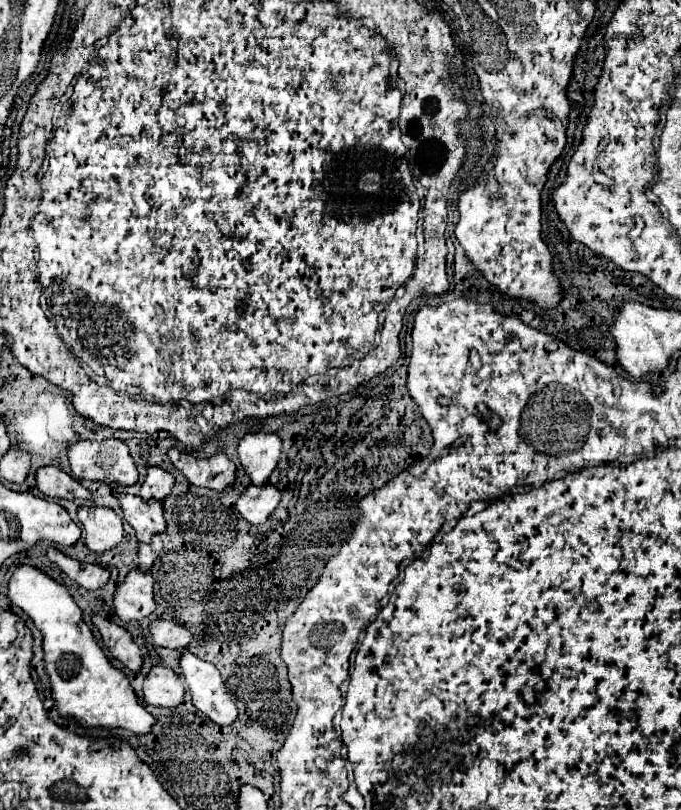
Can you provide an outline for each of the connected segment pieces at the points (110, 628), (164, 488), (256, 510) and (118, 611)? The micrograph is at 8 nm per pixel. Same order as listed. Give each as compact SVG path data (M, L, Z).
M105 621L101 633L103 633L103 641L105 641L107 649L111 651L111 655L117 661L121 661L131 671L141 671L141 665L143 665L141 651L125 627L119 627L115 623L107 625L107 621Z
M147 467L145 481L141 485L139 497L141 499L163 499L171 493L175 477L159 467Z
M249 485L245 493L239 495L235 509L245 517L251 525L261 525L267 521L267 517L273 513L273 509L279 505L279 491L273 485Z
M133 569L113 595L115 615L121 621L141 621L155 611L153 577L149 571Z

